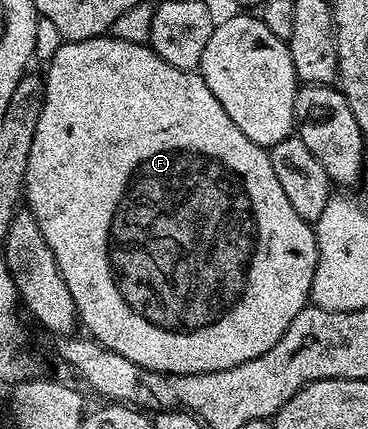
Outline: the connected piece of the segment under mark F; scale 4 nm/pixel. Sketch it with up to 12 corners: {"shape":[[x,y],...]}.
{"shape":[[59,45],[22,195],[79,322],[266,353],[320,260],[200,73]]}

